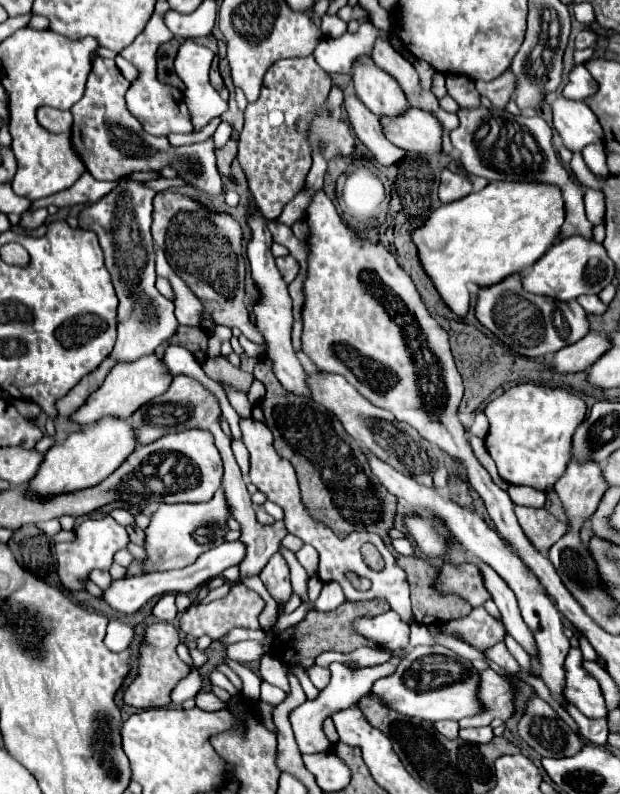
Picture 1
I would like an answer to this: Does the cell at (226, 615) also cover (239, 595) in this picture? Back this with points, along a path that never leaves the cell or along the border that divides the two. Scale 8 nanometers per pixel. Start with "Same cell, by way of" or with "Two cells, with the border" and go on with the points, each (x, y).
Same cell, by way of (235, 607)

